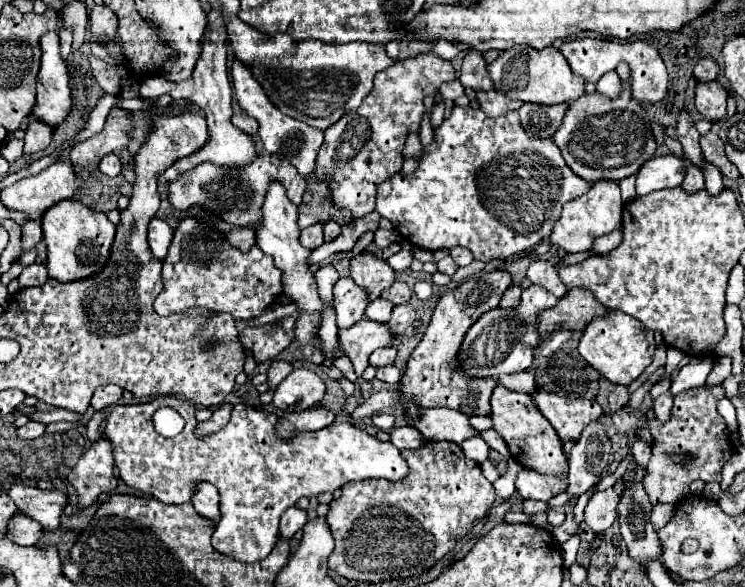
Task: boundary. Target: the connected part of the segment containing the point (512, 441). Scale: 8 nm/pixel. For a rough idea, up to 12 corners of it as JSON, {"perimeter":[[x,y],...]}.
{"perimeter":[[496,386],[494,428],[512,458],[568,472],[556,430],[530,394]]}

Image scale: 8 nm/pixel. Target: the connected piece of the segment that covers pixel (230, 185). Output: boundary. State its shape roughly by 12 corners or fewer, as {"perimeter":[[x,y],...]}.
{"perimeter":[[272,154],[246,168],[198,164],[168,184],[168,202],[234,226],[260,220],[276,180],[294,204],[306,180]]}

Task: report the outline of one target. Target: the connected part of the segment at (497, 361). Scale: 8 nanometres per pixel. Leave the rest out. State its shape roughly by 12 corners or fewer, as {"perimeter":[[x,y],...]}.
{"perimeter":[[522,290],[516,308],[486,312],[466,334],[470,376],[528,370],[538,314],[558,298]]}

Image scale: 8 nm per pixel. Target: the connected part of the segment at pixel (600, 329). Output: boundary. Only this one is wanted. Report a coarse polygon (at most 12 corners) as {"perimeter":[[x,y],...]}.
{"perimeter":[[618,310],[586,326],[580,356],[612,384],[652,364],[654,332]]}

